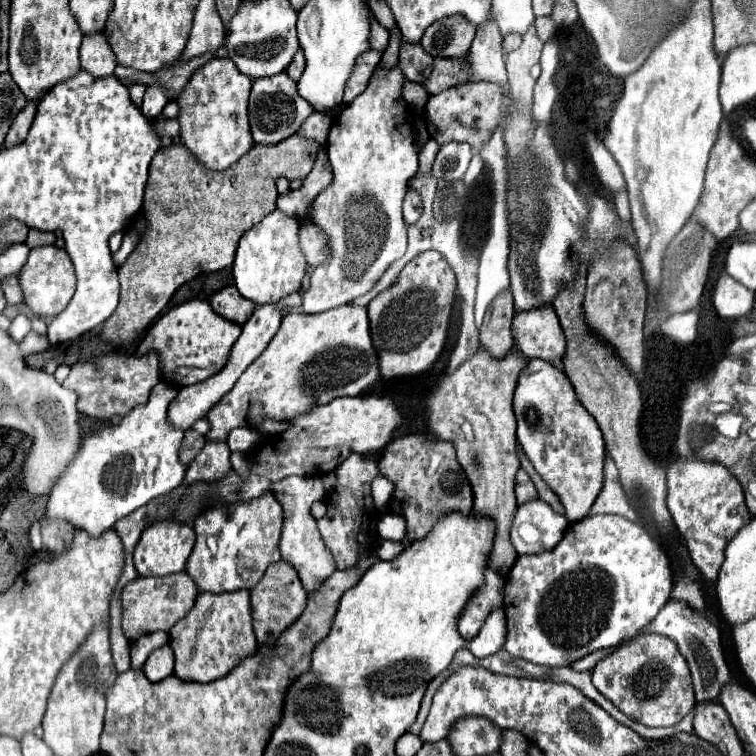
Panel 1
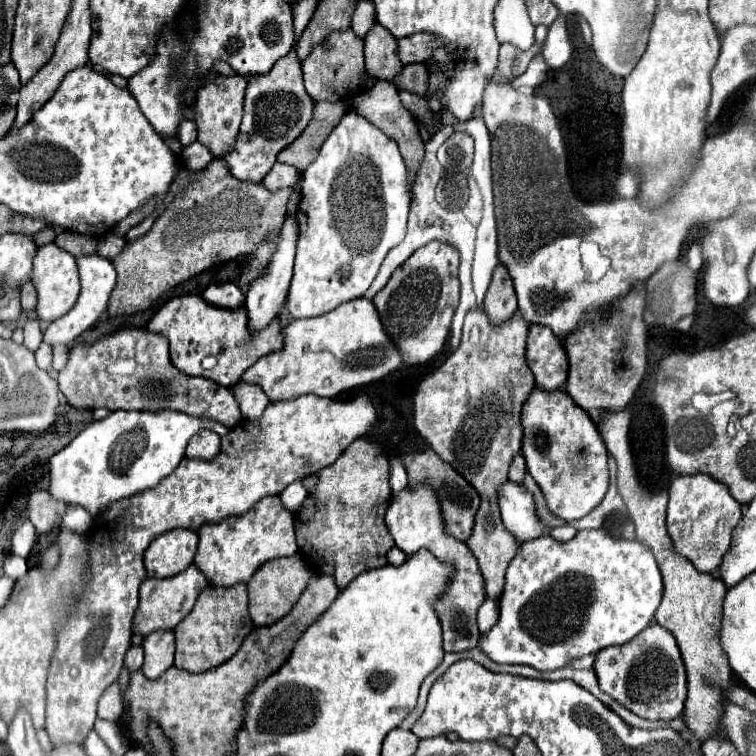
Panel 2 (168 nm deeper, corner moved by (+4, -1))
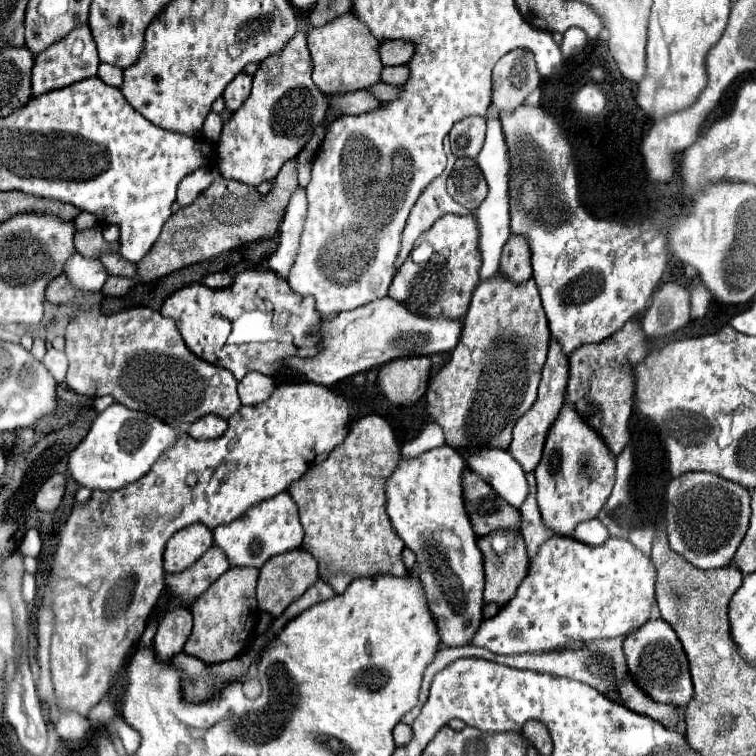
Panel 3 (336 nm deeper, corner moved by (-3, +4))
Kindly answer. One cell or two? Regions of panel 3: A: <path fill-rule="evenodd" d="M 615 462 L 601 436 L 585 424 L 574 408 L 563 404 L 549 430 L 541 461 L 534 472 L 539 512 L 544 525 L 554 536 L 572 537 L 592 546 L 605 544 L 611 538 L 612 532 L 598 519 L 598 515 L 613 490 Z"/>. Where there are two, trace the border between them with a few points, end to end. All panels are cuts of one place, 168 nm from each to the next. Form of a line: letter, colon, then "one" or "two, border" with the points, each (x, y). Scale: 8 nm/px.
A: two, border (597, 518), (583, 520), (574, 529), (573, 537)

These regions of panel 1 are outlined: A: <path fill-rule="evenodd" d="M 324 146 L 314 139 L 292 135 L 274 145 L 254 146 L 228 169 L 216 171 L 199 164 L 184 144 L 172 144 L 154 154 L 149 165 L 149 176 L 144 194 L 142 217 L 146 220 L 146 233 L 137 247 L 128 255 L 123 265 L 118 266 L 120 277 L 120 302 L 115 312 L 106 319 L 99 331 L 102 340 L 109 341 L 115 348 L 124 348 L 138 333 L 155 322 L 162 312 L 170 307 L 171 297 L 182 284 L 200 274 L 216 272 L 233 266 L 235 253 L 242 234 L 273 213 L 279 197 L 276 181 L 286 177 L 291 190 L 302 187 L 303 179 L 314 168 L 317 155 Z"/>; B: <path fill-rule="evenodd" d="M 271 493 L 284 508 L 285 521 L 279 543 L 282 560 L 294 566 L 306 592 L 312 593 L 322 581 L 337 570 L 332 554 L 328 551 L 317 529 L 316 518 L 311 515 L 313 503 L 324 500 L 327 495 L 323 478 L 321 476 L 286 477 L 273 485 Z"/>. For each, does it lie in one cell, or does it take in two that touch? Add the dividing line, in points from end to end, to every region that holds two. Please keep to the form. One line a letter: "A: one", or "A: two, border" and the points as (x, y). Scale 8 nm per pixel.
A: one
B: one

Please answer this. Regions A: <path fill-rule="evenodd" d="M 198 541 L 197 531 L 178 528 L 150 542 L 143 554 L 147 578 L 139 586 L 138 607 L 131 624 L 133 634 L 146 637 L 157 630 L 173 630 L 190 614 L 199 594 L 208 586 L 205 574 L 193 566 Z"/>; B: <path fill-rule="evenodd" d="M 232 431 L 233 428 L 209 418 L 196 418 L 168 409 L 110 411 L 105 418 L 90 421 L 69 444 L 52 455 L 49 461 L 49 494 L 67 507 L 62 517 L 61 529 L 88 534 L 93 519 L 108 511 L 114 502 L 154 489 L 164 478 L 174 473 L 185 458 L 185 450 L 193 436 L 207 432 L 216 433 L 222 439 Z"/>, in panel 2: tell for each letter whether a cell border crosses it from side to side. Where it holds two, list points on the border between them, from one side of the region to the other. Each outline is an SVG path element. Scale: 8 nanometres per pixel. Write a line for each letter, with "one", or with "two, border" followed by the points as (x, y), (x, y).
A: two, border (192, 565), (169, 577), (147, 577)
B: two, border (67, 507), (79, 505), (93, 518)

